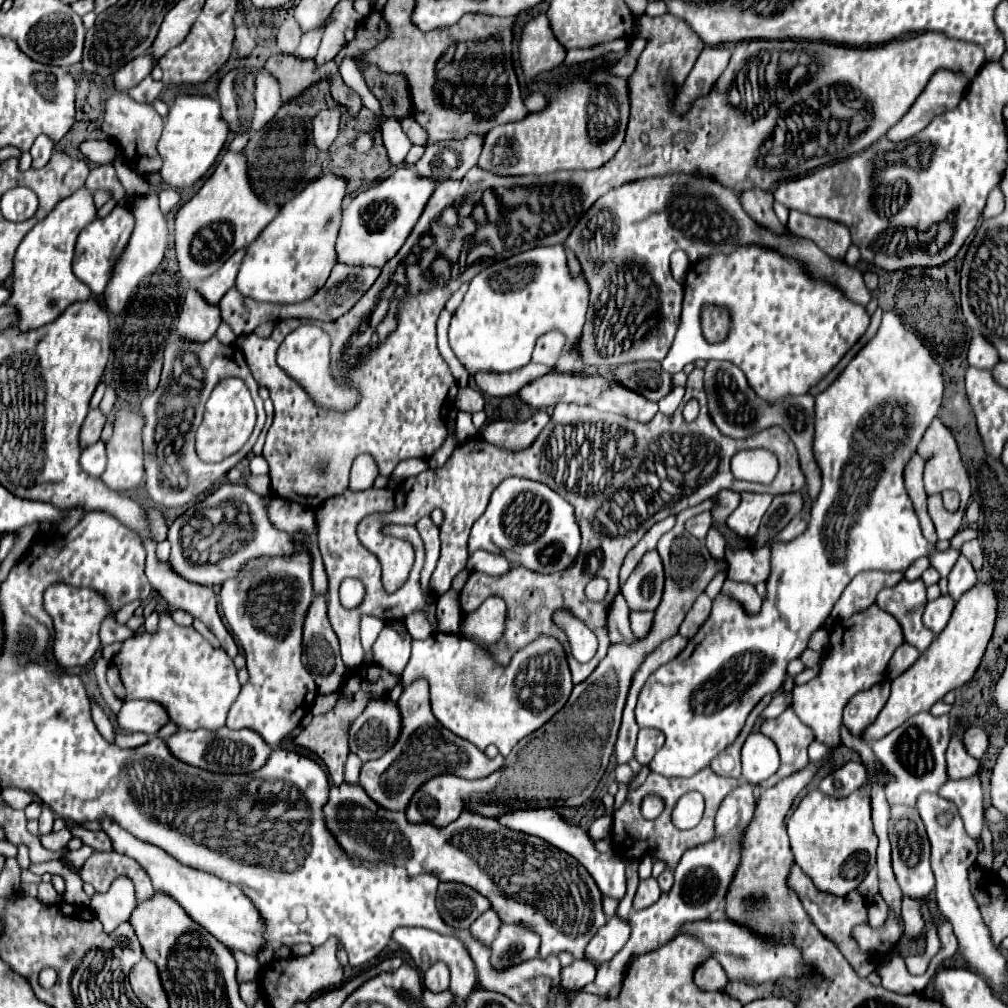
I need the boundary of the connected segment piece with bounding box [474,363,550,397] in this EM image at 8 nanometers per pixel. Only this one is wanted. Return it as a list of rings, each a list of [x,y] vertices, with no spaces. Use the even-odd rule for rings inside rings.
[[[528,363],[526,367],[520,367],[518,371],[510,373],[494,373],[494,371],[482,371],[474,375],[474,381],[480,391],[494,395],[494,397],[506,397],[512,393],[518,393],[524,385],[530,381],[546,375],[550,369],[546,365]]]

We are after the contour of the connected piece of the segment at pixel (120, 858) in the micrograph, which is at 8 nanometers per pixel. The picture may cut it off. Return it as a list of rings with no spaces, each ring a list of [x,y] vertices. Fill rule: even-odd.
[[[94,853],[78,869],[78,875],[84,883],[90,883],[96,891],[106,891],[118,875],[126,875],[136,885],[138,903],[150,897],[150,893],[154,893],[148,873],[134,859],[120,853]]]

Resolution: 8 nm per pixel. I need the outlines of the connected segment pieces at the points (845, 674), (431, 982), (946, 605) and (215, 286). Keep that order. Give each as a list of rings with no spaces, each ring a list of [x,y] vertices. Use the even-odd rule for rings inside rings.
[[[876,603],[866,611],[860,611],[850,619],[844,619],[834,625],[830,633],[830,647],[828,647],[828,657],[832,659],[824,663],[816,679],[798,685],[792,691],[794,693],[792,709],[800,717],[800,721],[816,733],[816,741],[824,743],[828,749],[838,749],[842,745],[840,739],[842,711],[848,699],[854,697],[854,693],[866,691],[886,679],[888,661],[894,649],[902,643],[904,643],[902,627],[898,625],[898,621],[894,621],[894,617],[890,617],[890,613],[878,609]],[[878,657],[886,657],[886,663]]]
[[[436,963],[424,973],[424,985],[430,991],[446,991],[450,983],[450,971],[446,969],[446,963]]]
[[[938,597],[936,601],[928,601],[928,605],[924,609],[924,617],[922,617],[926,629],[930,629],[934,635],[938,635],[946,627],[946,623],[952,615],[952,609],[954,609],[952,597]]]
[[[240,249],[238,253],[234,253],[234,255],[222,265],[222,269],[218,269],[218,273],[214,273],[214,275],[210,275],[208,279],[202,279],[202,281],[198,281],[198,283],[194,285],[208,303],[218,303],[218,301],[222,299],[222,295],[236,283],[236,275],[238,275],[240,263],[242,263],[242,259],[244,259],[244,251],[246,251],[246,249]]]

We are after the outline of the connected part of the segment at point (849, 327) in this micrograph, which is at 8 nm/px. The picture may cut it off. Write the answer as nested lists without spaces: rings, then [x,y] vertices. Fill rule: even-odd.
[[[744,245],[742,249],[734,249],[734,253],[728,255],[710,255],[692,263],[690,271],[684,281],[680,327],[666,359],[662,361],[662,369],[668,373],[678,373],[682,371],[682,365],[694,363],[696,359],[726,359],[744,371],[748,385],[770,405],[784,399],[786,395],[806,395],[810,387],[814,387],[862,337],[870,323],[870,315],[864,305],[846,301],[846,297],[842,297],[842,293],[838,293],[838,289],[832,285],[826,285],[824,279],[812,277],[800,259],[782,255],[770,247]],[[704,305],[722,305],[730,313],[730,331],[724,341],[706,341],[700,325]]]

